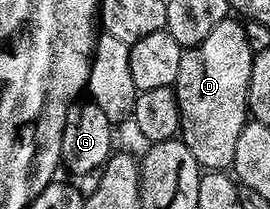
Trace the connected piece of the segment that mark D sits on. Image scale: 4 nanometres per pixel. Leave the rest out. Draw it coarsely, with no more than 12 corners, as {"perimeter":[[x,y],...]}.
{"perimeter":[[229,16],[187,47],[179,137],[205,171],[235,163],[253,57]]}

